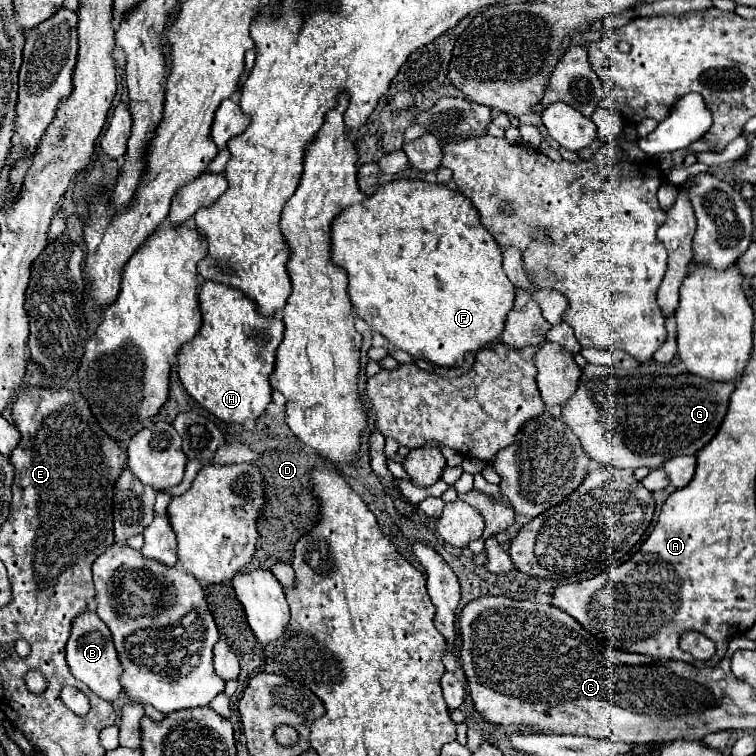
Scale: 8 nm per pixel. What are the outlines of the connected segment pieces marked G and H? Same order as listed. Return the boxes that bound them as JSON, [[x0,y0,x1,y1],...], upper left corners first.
[[562,362,736,470],[178,280,284,422]]

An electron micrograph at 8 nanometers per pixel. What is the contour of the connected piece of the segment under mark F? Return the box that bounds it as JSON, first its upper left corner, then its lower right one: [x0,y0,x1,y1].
[330,178,516,368]

